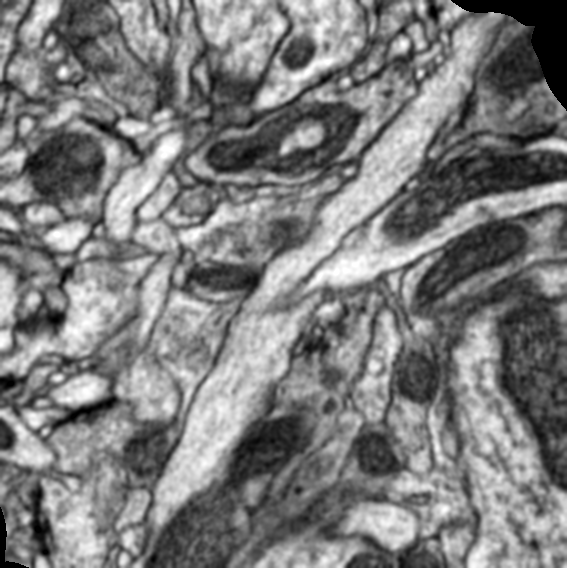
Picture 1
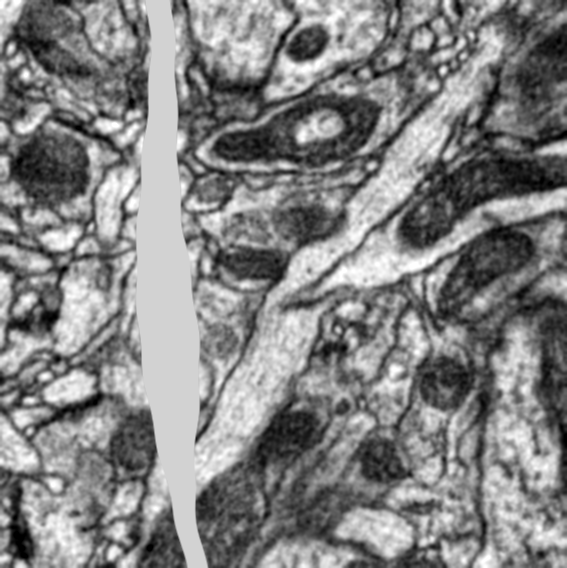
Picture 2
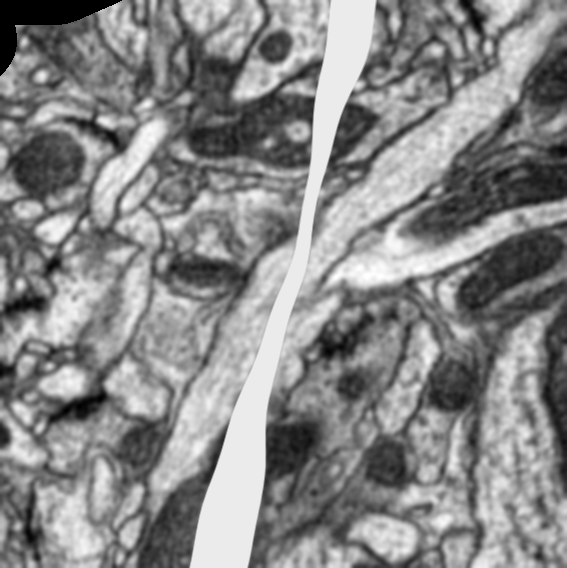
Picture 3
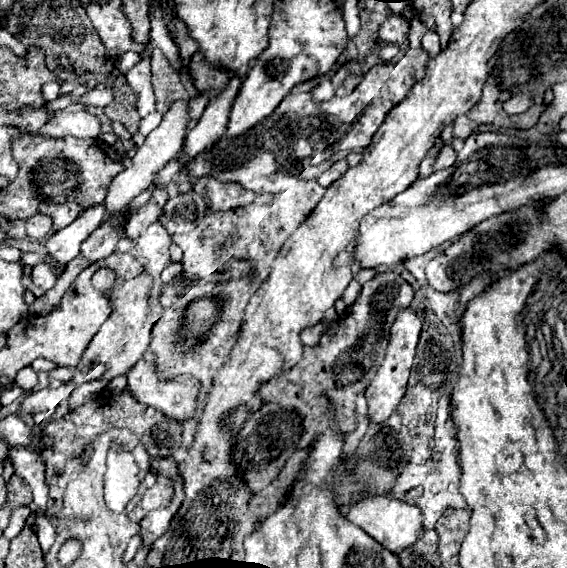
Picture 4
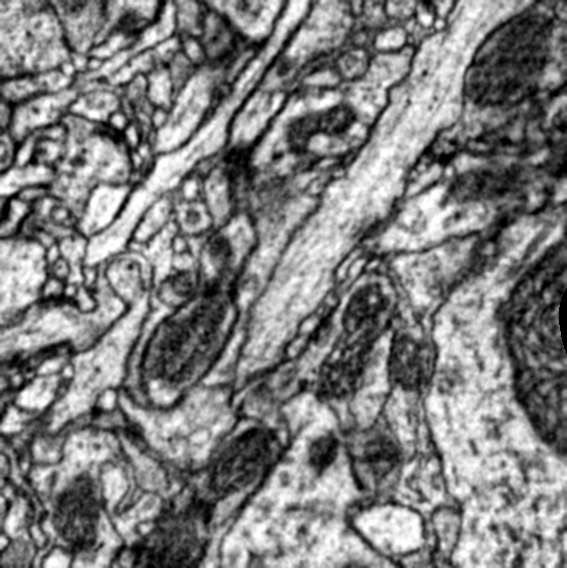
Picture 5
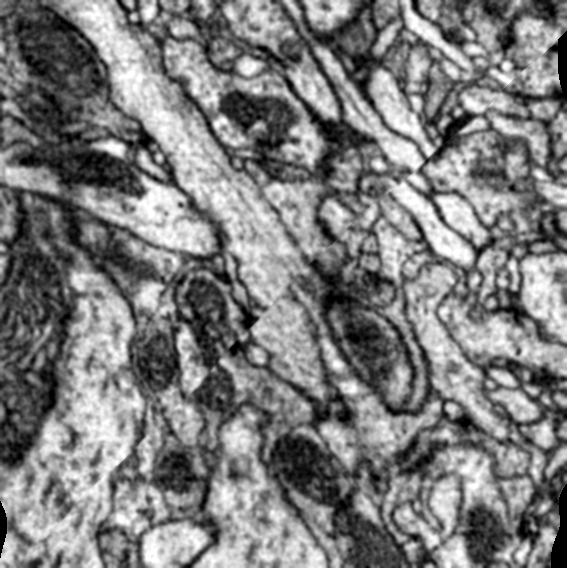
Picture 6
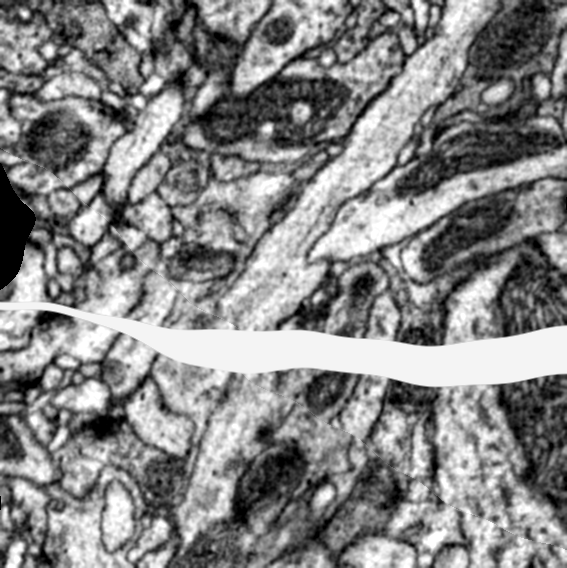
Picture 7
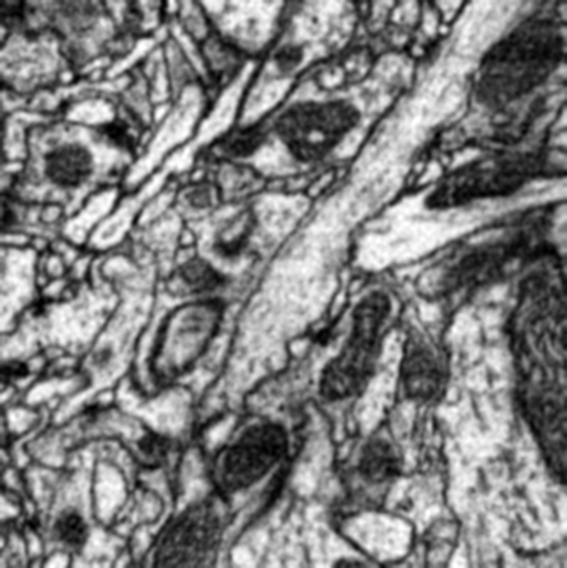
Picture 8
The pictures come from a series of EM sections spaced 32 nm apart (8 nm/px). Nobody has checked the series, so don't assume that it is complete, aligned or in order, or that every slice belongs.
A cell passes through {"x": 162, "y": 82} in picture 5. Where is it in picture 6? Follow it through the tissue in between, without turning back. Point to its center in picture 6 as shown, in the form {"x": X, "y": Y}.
{"x": 417, "y": 65}

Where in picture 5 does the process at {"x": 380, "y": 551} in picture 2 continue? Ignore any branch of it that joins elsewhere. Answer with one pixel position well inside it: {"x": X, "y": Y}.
{"x": 394, "y": 530}

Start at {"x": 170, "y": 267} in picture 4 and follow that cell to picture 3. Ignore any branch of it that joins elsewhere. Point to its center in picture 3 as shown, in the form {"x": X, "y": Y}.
{"x": 165, "y": 260}

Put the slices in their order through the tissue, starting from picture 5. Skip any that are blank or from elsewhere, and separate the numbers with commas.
5, 6, 8, 4, 7, 3, 1, 2

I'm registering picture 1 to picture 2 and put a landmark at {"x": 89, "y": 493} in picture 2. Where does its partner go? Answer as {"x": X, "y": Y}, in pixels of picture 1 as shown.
{"x": 104, "y": 496}

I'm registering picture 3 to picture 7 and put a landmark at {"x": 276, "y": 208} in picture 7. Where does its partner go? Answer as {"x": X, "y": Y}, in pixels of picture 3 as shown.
{"x": 278, "y": 224}

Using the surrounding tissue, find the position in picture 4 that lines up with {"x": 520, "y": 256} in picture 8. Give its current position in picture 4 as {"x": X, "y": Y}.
{"x": 532, "y": 243}

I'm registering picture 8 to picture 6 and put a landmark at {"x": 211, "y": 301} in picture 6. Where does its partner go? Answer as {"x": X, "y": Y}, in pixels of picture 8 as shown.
{"x": 366, "y": 311}

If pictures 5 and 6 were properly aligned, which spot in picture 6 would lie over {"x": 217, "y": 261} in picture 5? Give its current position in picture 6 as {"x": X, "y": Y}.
{"x": 332, "y": 257}

